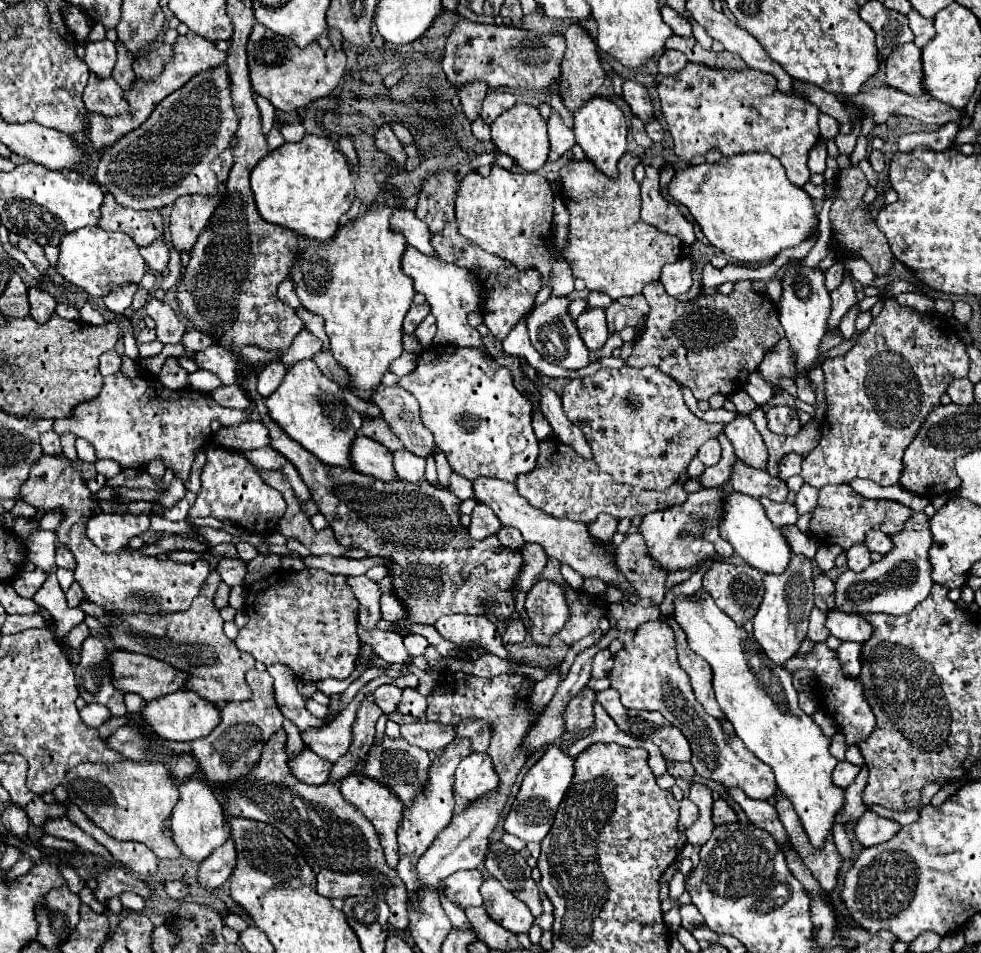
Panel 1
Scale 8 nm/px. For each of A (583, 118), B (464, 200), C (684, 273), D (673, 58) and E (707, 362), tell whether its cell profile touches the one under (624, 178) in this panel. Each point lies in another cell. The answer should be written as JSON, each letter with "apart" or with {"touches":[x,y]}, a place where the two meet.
{"A":{"touches":[604,173]},"B":{"touches":[571,269]},"C":{"touches":[668,263]},"D":"apart","E":{"touches":[648,284]}}

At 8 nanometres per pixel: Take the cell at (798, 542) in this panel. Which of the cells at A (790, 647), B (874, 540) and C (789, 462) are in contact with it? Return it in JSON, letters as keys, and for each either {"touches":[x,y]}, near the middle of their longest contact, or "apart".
{"A":{"touches":[802,556]},"B":"apart","C":"apart"}

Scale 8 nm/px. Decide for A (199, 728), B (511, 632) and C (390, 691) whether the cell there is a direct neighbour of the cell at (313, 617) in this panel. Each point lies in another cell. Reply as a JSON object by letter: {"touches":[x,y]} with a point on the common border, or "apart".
{"A":"apart","B":"apart","C":"apart"}

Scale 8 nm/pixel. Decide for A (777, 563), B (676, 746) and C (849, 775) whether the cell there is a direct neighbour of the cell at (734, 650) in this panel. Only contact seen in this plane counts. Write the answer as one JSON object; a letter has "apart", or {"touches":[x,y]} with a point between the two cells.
{"A":"apart","B":"apart","C":{"touches":[831,779]}}

